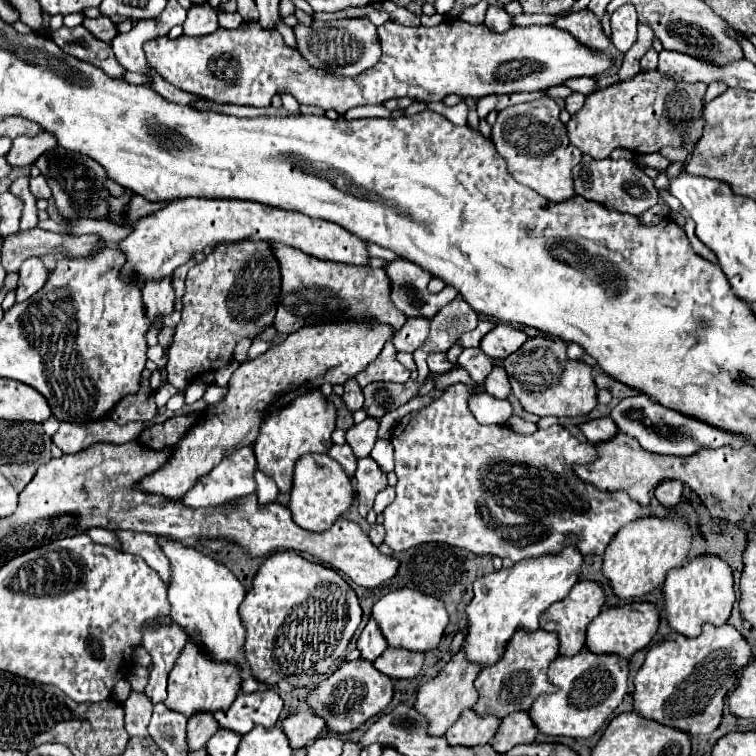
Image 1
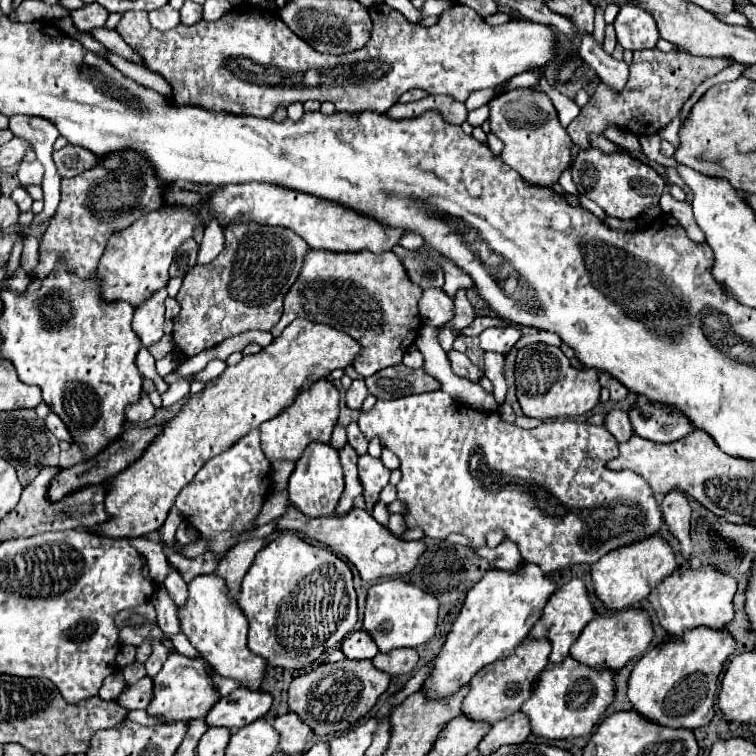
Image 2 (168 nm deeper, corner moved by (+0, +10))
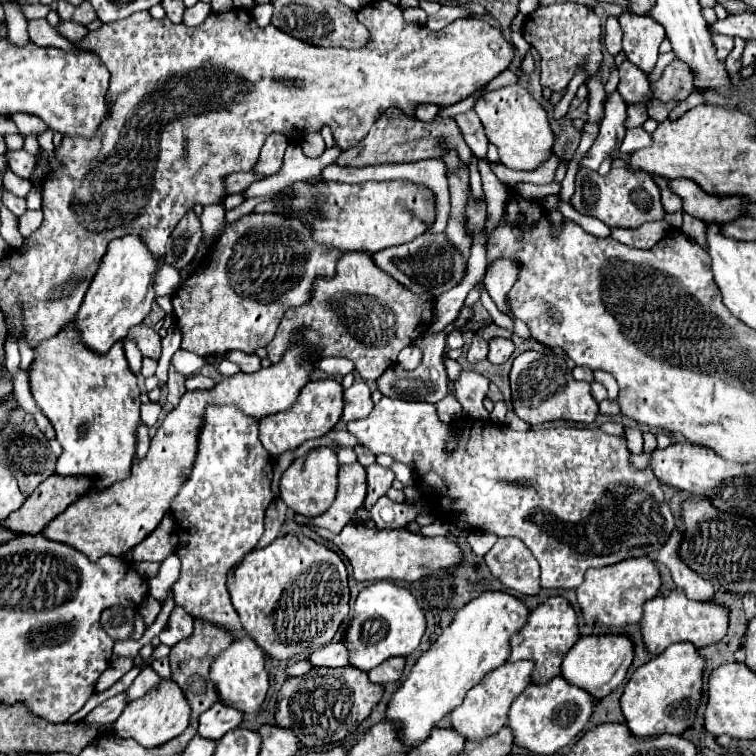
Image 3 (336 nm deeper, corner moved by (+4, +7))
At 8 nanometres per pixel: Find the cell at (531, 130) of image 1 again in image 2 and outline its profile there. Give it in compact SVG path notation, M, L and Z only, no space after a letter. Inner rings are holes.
M517 88L493 98L489 102L489 126L491 132L505 144L501 154L503 162L531 184L551 186L571 164L573 142L567 136L567 130L559 124L555 106L543 92Z

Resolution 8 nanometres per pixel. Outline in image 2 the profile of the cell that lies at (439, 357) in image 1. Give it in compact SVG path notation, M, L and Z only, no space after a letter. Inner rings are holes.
M451 350L451 352L449 352L449 362L451 362L451 368L453 368L453 372L455 372L457 376L467 378L467 380L471 380L471 382L475 382L475 384L485 376L479 366L475 366L465 354L461 354L461 352L457 352L457 350Z

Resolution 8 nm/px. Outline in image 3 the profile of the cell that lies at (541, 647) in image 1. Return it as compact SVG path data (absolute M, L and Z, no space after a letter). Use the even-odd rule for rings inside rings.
M507 661L505 665L487 673L485 679L481 679L481 683L477 683L473 689L467 691L463 703L453 709L453 713L451 713L453 729L471 741L495 735L503 725L507 725L507 711L509 711L513 699L519 697L523 693L523 689L531 683L533 665L535 663L531 663L531 661L515 661L515 663Z

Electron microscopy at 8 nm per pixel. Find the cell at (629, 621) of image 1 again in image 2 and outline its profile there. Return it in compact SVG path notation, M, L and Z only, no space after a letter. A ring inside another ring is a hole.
M629 608L623 612L607 612L603 616L593 618L585 626L579 640L575 640L575 644L571 646L571 656L581 664L587 664L589 668L597 668L597 670L605 668L615 672L627 666L631 658L645 652L651 640L653 640L653 628L651 628L649 614L645 610Z

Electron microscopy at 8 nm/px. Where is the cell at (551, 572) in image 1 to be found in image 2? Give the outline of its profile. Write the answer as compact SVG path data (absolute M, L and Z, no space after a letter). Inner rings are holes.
M525 564L521 572L487 570L485 576L467 592L465 604L455 618L445 644L431 660L433 670L425 678L421 692L427 698L445 698L459 692L461 686L487 664L503 660L515 652L515 648L527 638L533 624L541 618L549 596L555 592L551 578L545 578L535 564Z

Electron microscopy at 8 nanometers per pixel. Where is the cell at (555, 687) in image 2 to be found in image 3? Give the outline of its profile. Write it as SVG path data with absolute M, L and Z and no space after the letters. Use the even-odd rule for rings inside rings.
M557 675L547 685L527 685L527 689L513 701L509 709L509 727L513 729L515 745L539 755L553 755L585 729L587 721L593 715L593 709L595 699L587 691L571 685L561 675Z

